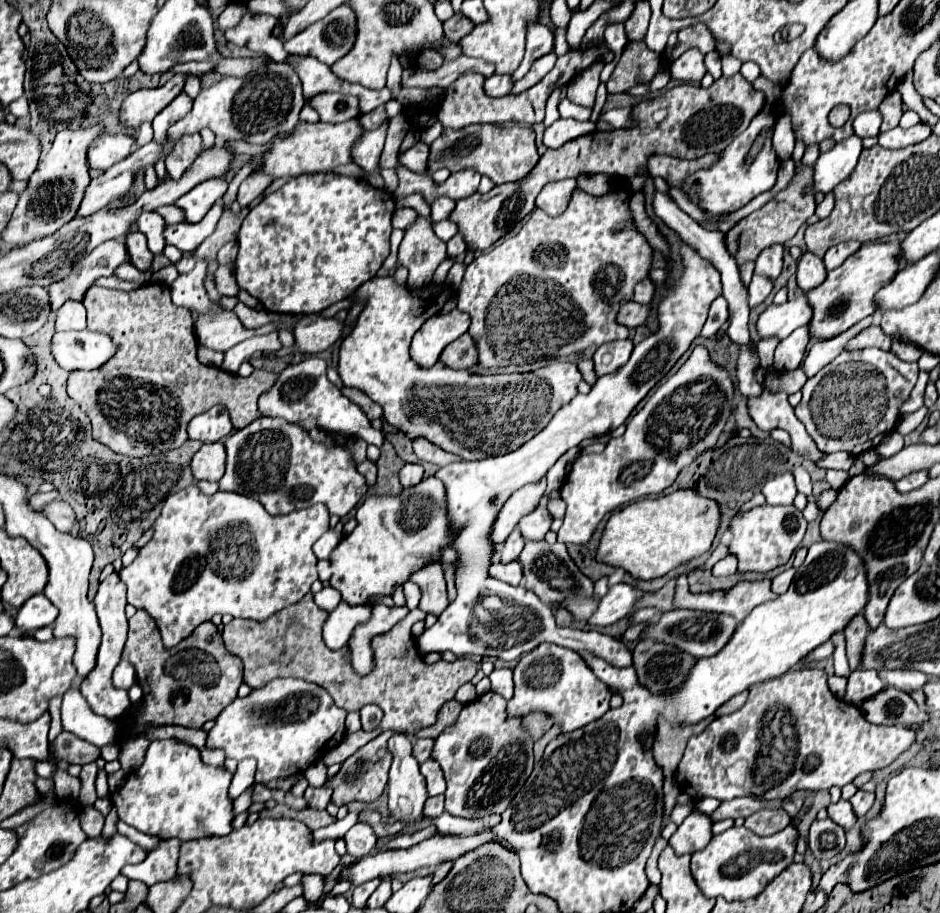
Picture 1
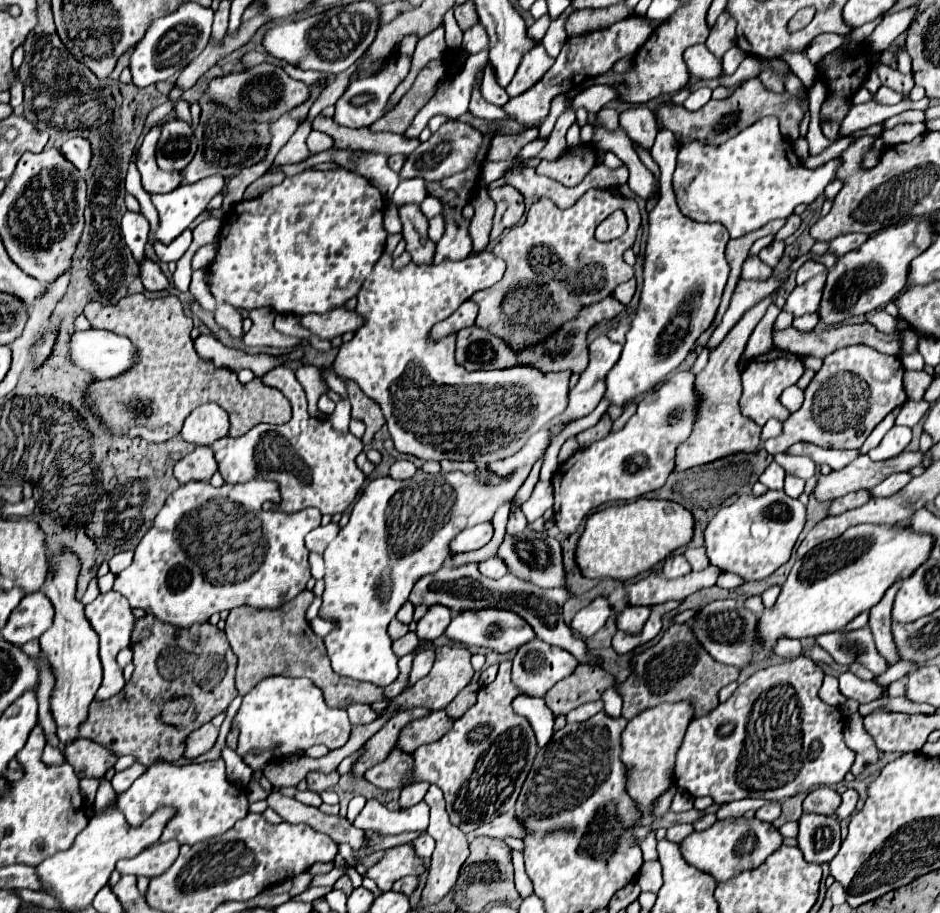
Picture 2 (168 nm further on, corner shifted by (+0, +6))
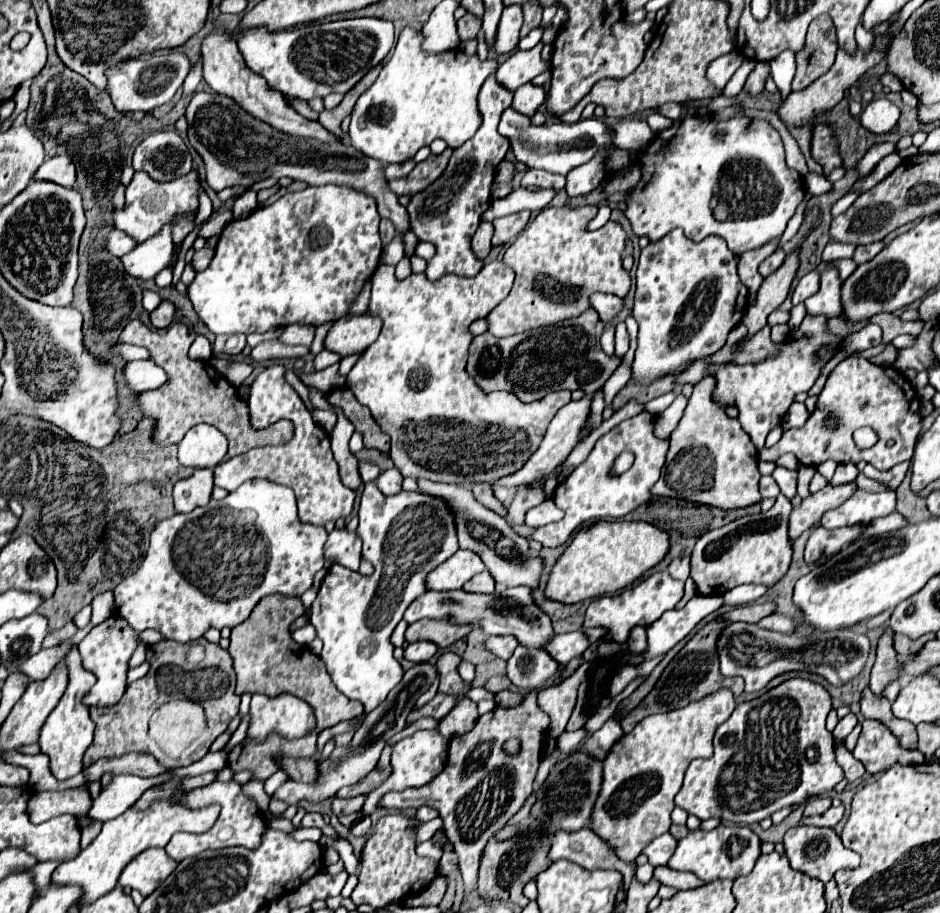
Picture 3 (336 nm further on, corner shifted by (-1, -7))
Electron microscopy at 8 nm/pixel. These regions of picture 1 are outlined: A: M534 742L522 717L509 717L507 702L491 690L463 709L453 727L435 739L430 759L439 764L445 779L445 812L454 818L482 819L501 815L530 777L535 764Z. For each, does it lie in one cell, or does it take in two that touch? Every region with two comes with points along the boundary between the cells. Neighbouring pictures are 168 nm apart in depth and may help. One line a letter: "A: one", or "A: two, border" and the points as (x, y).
A: one

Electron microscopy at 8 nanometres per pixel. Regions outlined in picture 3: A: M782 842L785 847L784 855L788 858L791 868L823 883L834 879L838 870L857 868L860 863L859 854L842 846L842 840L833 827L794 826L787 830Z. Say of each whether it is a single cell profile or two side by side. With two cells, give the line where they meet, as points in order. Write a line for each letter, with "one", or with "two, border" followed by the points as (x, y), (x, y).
A: one

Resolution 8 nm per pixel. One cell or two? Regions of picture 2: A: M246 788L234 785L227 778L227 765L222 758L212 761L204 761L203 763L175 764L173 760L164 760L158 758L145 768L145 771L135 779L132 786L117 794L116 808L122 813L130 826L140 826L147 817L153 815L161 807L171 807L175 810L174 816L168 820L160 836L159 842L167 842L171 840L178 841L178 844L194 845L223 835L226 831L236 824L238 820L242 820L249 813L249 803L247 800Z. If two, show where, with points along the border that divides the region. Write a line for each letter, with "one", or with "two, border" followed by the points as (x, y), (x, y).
A: one

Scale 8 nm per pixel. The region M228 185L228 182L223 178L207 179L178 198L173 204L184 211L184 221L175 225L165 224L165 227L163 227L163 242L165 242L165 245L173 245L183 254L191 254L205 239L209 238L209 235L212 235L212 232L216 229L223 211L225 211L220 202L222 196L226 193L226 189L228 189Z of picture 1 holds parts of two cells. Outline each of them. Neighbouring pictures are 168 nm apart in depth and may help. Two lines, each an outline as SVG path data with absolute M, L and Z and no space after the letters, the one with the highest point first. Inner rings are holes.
M223 178L207 179L178 198L173 204L184 211L183 223L195 224L201 222L208 211L215 204L221 202L228 185L228 182Z
M215 204L201 222L195 224L178 223L165 224L163 227L163 242L165 245L173 245L183 254L191 254L205 239L212 235L216 229L218 220L223 215L223 205Z

